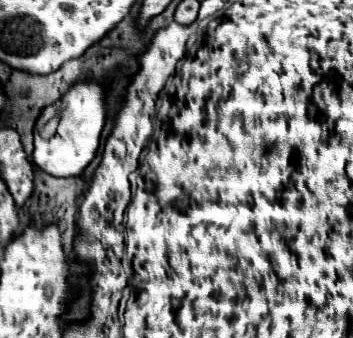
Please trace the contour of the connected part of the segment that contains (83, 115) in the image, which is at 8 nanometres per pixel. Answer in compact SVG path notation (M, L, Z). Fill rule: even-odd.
M78 81L76 85L72 85L72 89L62 97L64 107L58 111L58 127L56 133L48 139L44 139L40 135L42 127L44 127L44 109L40 113L40 117L36 119L34 125L34 153L32 159L36 163L36 167L46 165L46 173L60 177L62 175L62 165L68 165L70 171L76 171L76 175L80 175L86 165L94 159L96 149L98 149L98 137L102 133L104 127L104 117L106 117L106 107L104 107L104 89L100 83L96 81Z

